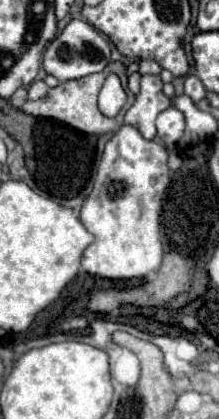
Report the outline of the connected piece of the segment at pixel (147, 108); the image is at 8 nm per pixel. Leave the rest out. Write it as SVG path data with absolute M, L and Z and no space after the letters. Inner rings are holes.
M145 74L141 76L141 92L135 98L135 104L125 114L125 124L135 126L143 138L155 138L155 118L159 112L169 108L171 102L163 94L163 82L159 76Z

